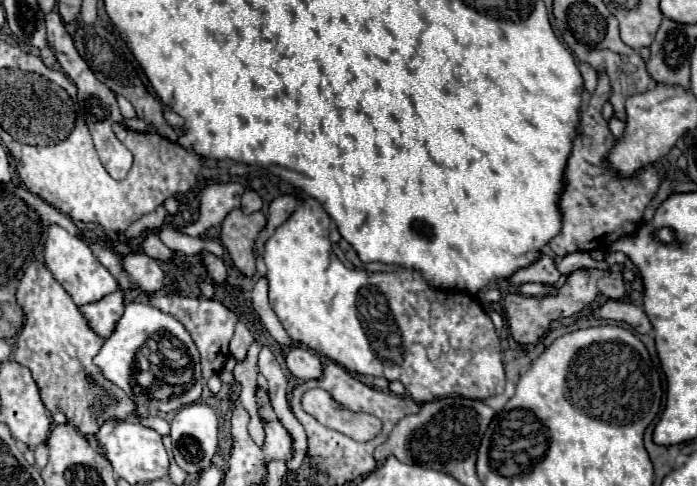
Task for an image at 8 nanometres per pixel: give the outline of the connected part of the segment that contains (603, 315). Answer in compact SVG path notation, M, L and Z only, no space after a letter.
M606 301L600 309L594 311L600 319L612 319L622 321L636 329L638 333L652 333L652 323L642 307L632 303L620 303L620 301Z

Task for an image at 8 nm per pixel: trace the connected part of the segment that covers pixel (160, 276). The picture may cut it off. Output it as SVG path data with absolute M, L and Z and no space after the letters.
M144 253L128 255L122 259L124 269L130 273L130 277L136 281L136 285L146 293L156 293L164 287L166 273L162 271L160 263Z

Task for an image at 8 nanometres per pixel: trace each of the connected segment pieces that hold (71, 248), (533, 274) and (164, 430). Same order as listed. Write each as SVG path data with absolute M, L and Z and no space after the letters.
M58 225L48 227L48 239L44 245L44 265L50 269L54 279L64 287L64 291L72 297L72 301L76 305L88 305L88 303L100 301L102 297L118 291L118 281L92 255L88 245L80 237L70 235L66 229L62 229Z
M542 255L534 265L516 271L510 277L510 283L522 285L522 283L528 283L528 281L534 281L534 283L548 283L548 285L552 285L558 279L560 279L560 271L556 269L554 259L550 255Z
M138 413L138 421L144 425L144 427L152 427L154 431L158 431L160 435L168 435L170 433L170 425L166 419L160 419L160 417L142 417Z

